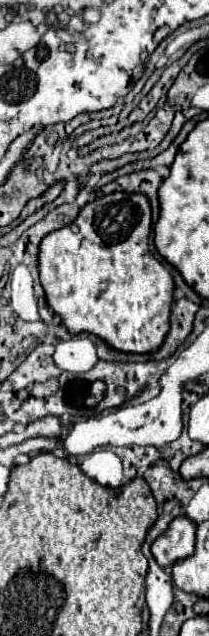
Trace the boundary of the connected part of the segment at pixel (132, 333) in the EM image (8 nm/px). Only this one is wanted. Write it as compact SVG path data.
M115 191L115 193L109 193L109 195L97 197L95 201L87 203L79 211L73 225L79 227L77 233L71 229L71 225L65 225L65 227L49 233L39 245L39 257L37 257L37 261L39 261L39 279L41 279L41 285L45 289L45 297L47 297L49 307L53 307L53 311L61 317L61 321L69 329L69 333L81 333L81 331L93 333L93 335L101 337L107 345L111 345L113 349L117 349L121 353L139 353L139 355L143 355L143 353L157 351L157 347L161 347L161 343L165 341L165 335L169 333L169 311L173 307L173 277L147 251L149 249L147 239L149 239L149 233L151 233L151 205L149 205L149 199L145 199L145 195L141 195L141 193L125 193L125 191Z

